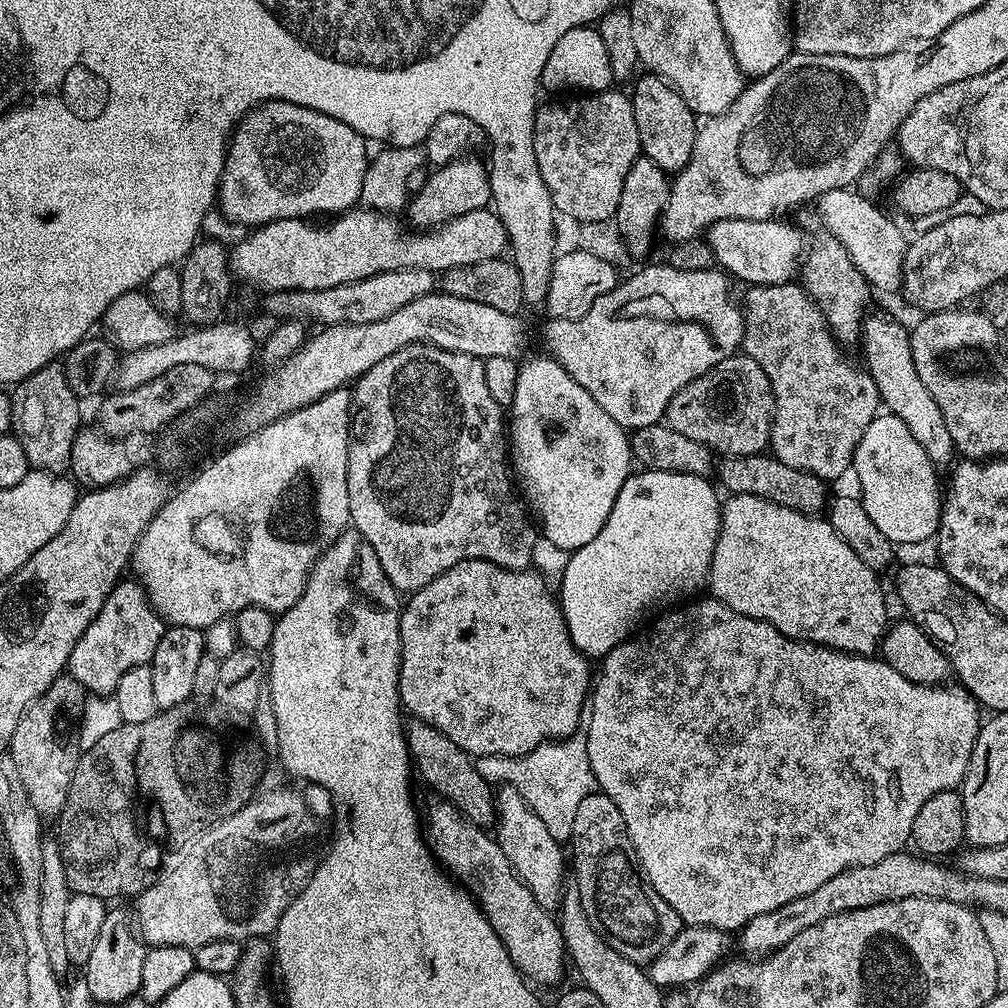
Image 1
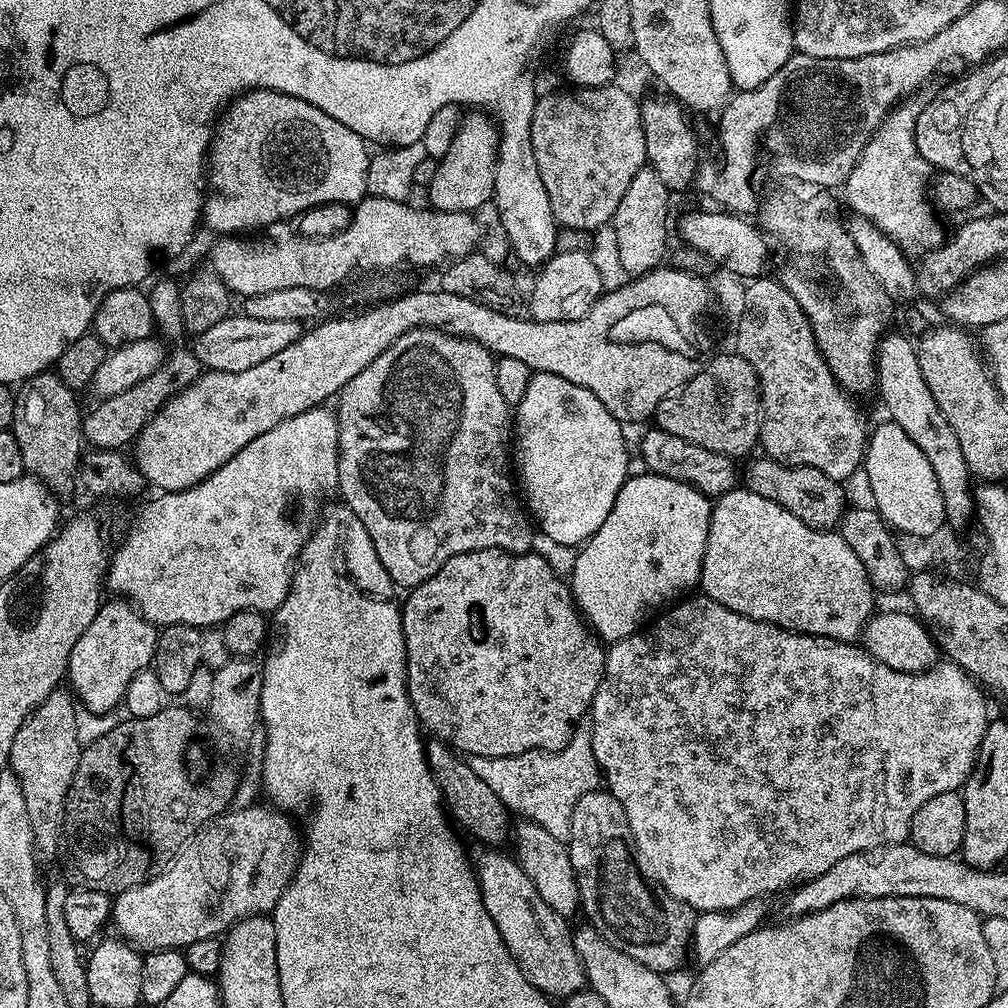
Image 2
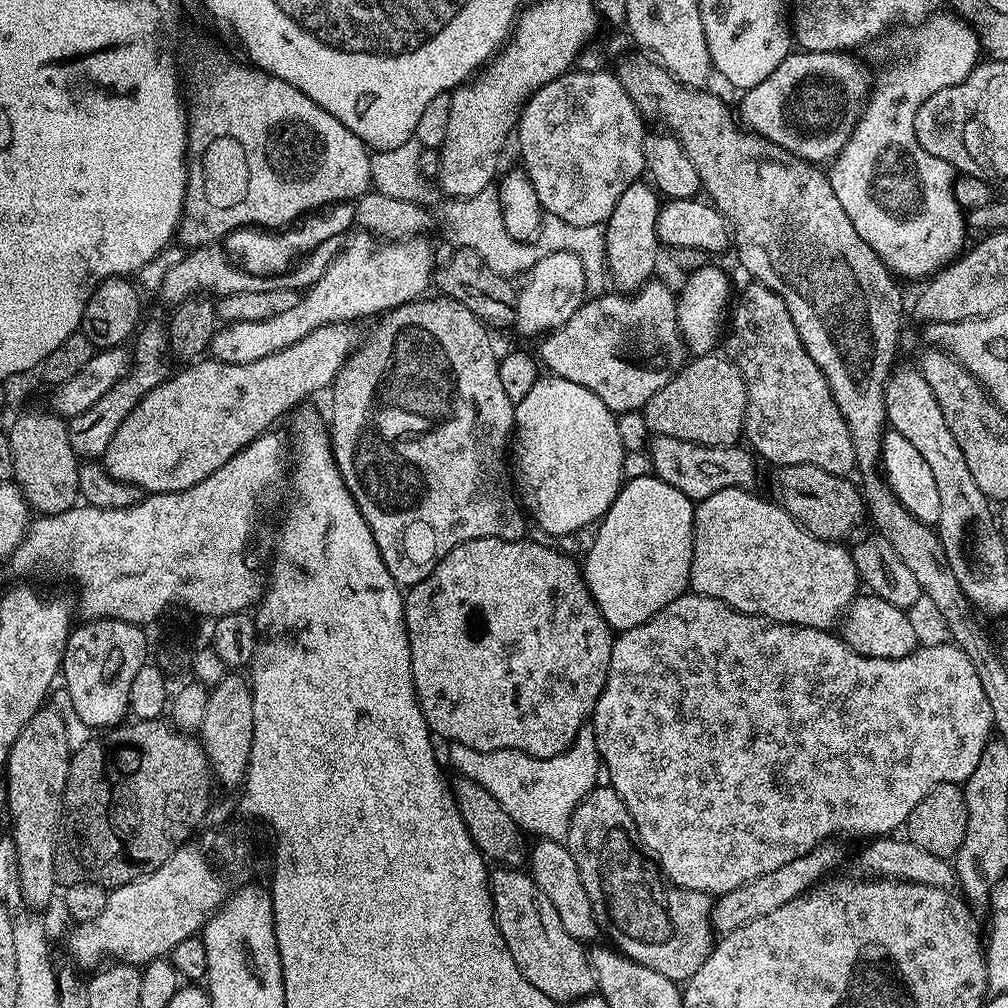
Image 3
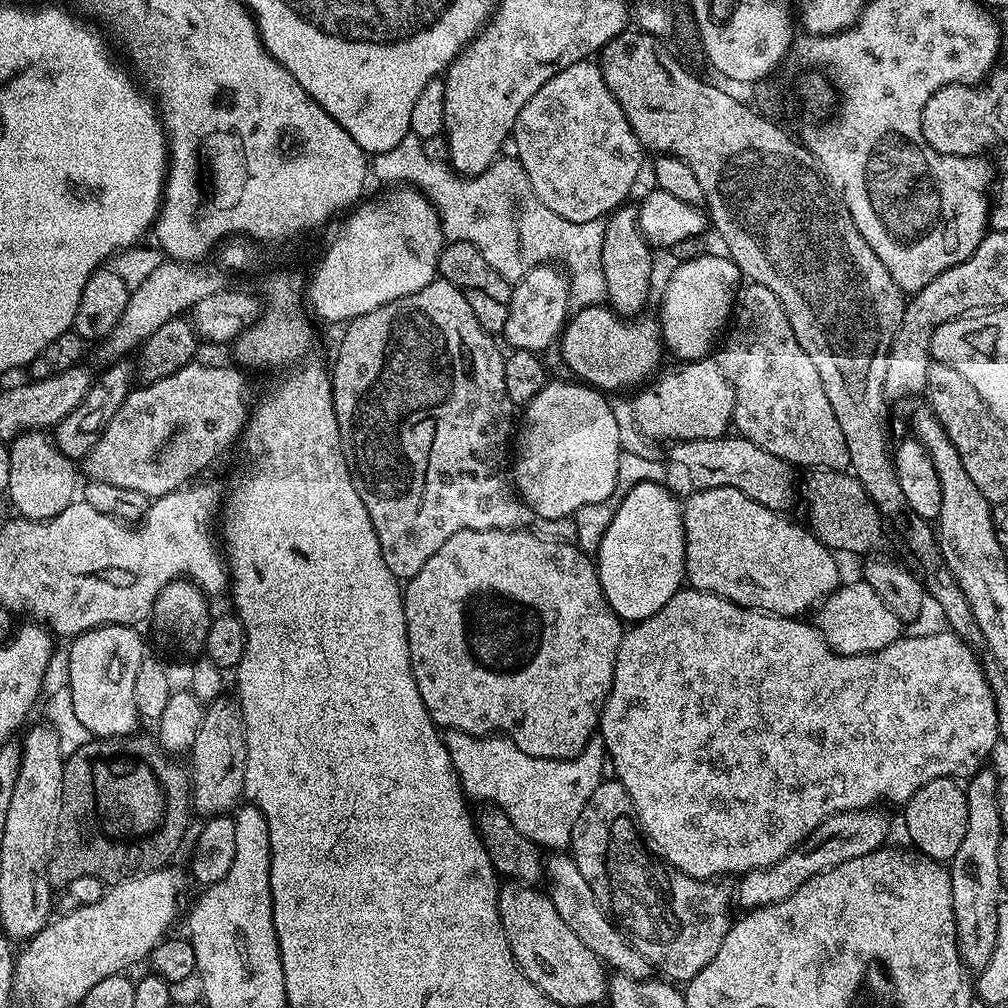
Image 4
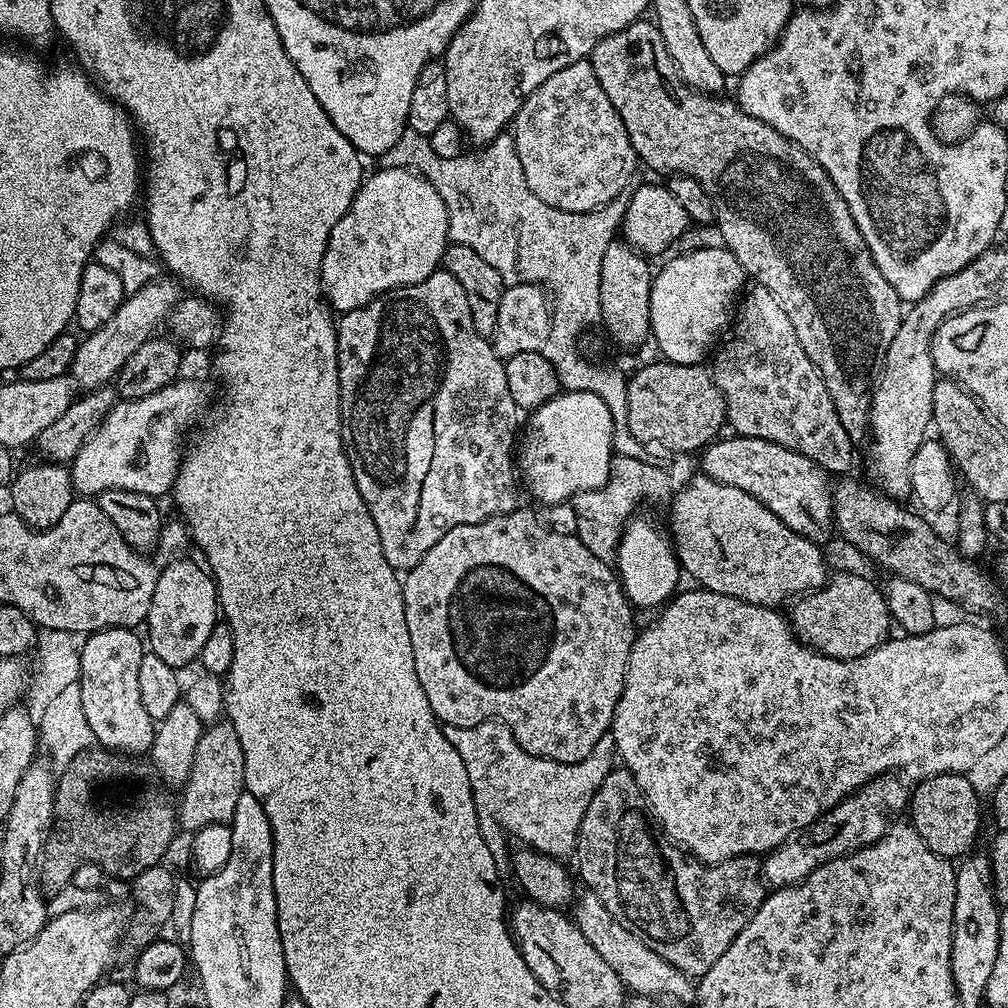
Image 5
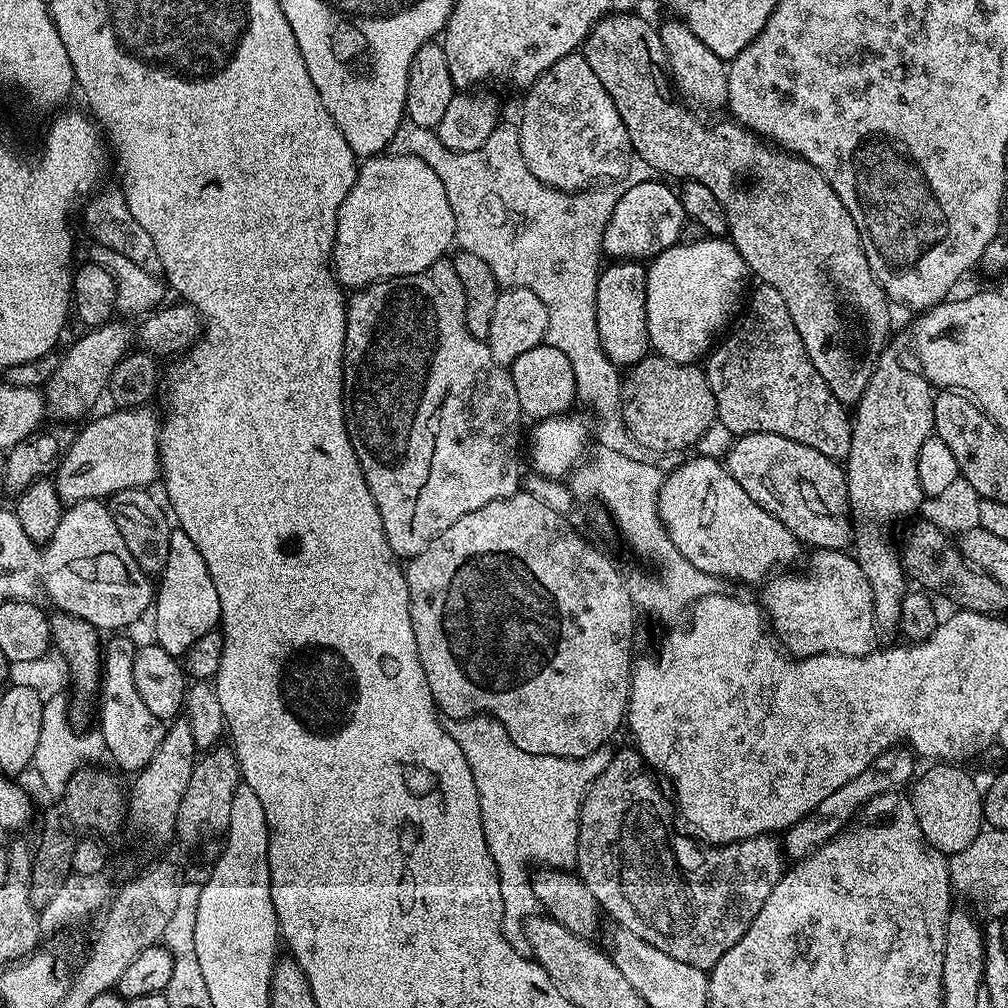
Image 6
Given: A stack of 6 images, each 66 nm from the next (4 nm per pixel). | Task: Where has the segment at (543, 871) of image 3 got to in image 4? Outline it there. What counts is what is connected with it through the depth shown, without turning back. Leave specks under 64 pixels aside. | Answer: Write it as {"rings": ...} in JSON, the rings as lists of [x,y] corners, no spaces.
{"rings":[[[552,854],[547,857],[544,874],[546,877],[547,894],[554,902],[554,910],[558,910],[558,918],[578,934],[578,938],[600,959],[600,963],[615,973],[629,976],[635,980],[647,980],[653,975],[654,969],[647,958],[636,949],[635,943],[613,921],[607,912],[596,903],[594,890],[590,890],[590,882],[582,878],[582,870],[572,861],[571,855]]]}

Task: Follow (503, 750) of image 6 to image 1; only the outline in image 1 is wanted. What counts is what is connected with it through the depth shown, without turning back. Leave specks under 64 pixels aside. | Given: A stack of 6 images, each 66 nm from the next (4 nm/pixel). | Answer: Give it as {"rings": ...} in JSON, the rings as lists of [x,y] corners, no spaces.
{"rings":[[[581,726],[567,740],[539,744],[525,756],[481,756],[475,761],[476,769],[493,785],[515,788],[530,810],[542,818],[546,830],[550,830],[556,840],[568,842],[572,839],[574,814],[578,814],[582,798],[597,791],[586,750],[587,737],[587,727]]]}

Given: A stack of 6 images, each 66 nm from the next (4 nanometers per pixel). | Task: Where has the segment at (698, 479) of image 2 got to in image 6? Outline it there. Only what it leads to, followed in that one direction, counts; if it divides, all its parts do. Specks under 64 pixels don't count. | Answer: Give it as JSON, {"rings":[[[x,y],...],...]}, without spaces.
{"rings":[[[751,432],[733,441],[724,457],[724,465],[742,490],[772,517],[778,518],[805,547],[843,551],[849,545],[852,520],[848,506],[847,473],[837,461],[782,435]]]}

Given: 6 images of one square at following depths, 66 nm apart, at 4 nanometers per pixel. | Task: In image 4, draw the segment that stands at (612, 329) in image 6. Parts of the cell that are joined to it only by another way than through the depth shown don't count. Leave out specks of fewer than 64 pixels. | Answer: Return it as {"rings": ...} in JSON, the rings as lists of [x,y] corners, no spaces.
{"rings":[[[621,206],[604,220],[604,237],[602,238],[602,275],[606,278],[606,304],[618,316],[635,318],[645,311],[644,303],[648,300],[648,291],[652,288],[653,249],[644,239],[640,229],[640,214],[635,207]]]}

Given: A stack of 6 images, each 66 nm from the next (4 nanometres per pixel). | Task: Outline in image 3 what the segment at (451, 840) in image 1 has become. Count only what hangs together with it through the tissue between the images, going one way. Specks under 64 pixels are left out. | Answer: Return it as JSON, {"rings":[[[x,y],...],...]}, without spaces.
{"rings":[[[497,867],[491,873],[488,888],[492,892],[492,905],[496,908],[498,930],[502,938],[506,938],[514,962],[530,986],[538,986],[542,994],[560,1006],[571,1005],[572,1001],[597,991],[596,976],[588,965],[585,945],[566,934],[558,910],[554,910],[550,898],[538,890],[527,871]]]}

